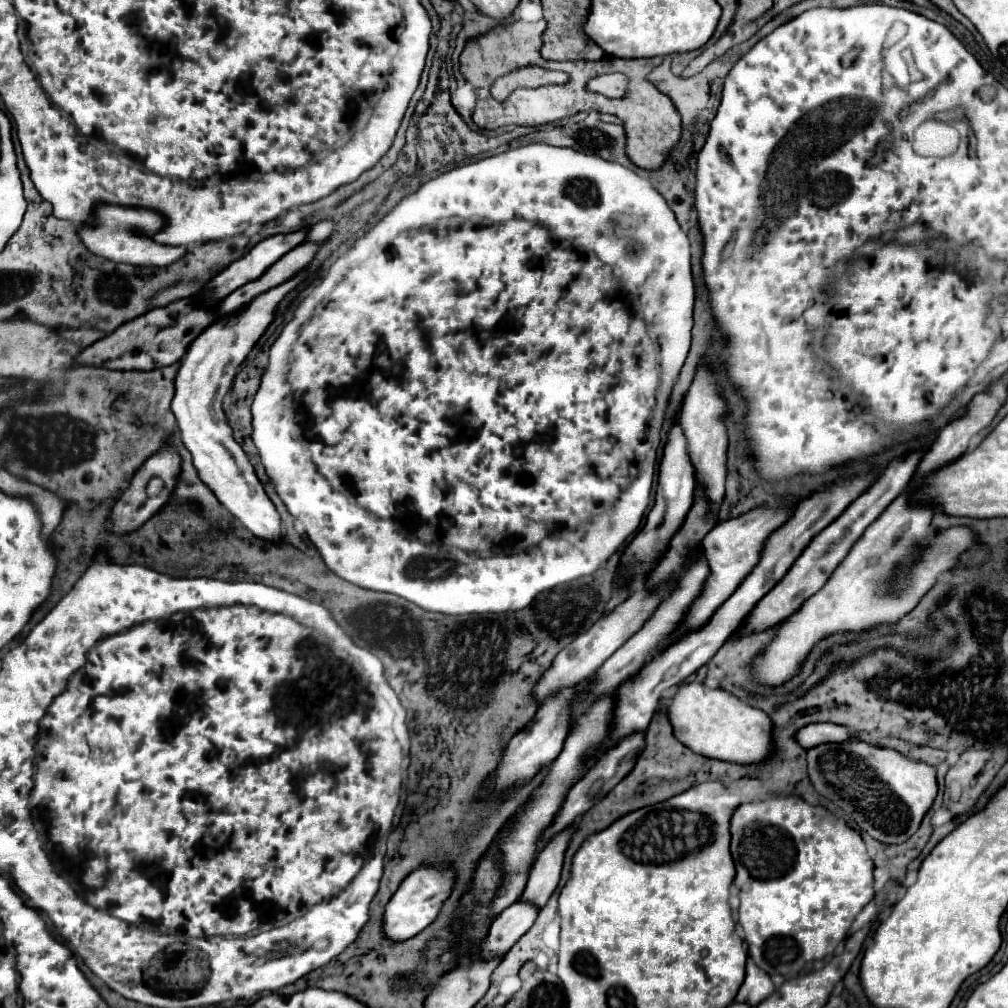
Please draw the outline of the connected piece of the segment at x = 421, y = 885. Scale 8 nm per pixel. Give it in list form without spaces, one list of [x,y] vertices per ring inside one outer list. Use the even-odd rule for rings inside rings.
[[[420,866],[420,870],[414,870],[394,892],[394,896],[386,904],[384,912],[384,934],[392,942],[404,942],[418,932],[422,932],[428,924],[434,922],[438,916],[442,902],[448,898],[454,882],[454,872],[452,870],[442,870],[442,868],[432,868],[432,866]]]

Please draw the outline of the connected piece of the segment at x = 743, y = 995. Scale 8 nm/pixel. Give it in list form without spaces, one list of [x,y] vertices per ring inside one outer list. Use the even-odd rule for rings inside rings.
[[[748,962],[746,966],[746,980],[736,996],[736,1002],[744,1002],[750,1006],[758,1006],[762,1000],[766,1000],[774,992],[774,984],[781,984],[784,979],[781,976],[773,976],[770,980],[768,974],[764,974],[754,962]]]

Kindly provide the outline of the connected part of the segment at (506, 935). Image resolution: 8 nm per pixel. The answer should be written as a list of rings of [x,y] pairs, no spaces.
[[[518,900],[496,922],[492,924],[492,934],[488,934],[488,946],[484,946],[484,954],[480,954],[480,960],[488,960],[496,954],[506,954],[516,940],[520,940],[522,934],[526,934],[528,928],[532,928],[534,920],[538,918],[540,908],[532,902]]]

